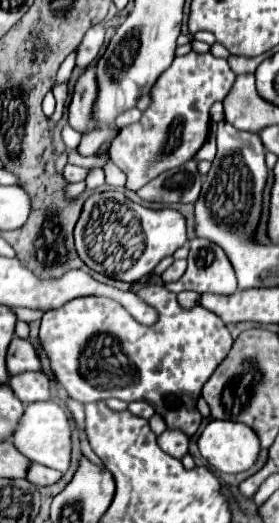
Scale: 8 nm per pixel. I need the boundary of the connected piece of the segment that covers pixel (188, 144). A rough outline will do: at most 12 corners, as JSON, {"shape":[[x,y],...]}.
{"shape":[[190,51],[152,89],[110,157],[138,191],[208,137],[234,83],[226,59]]}

